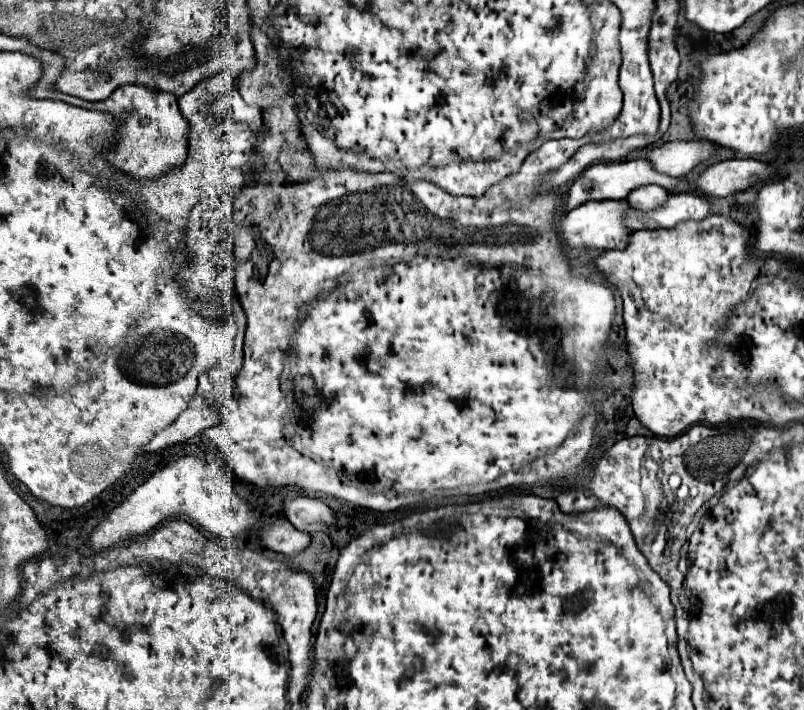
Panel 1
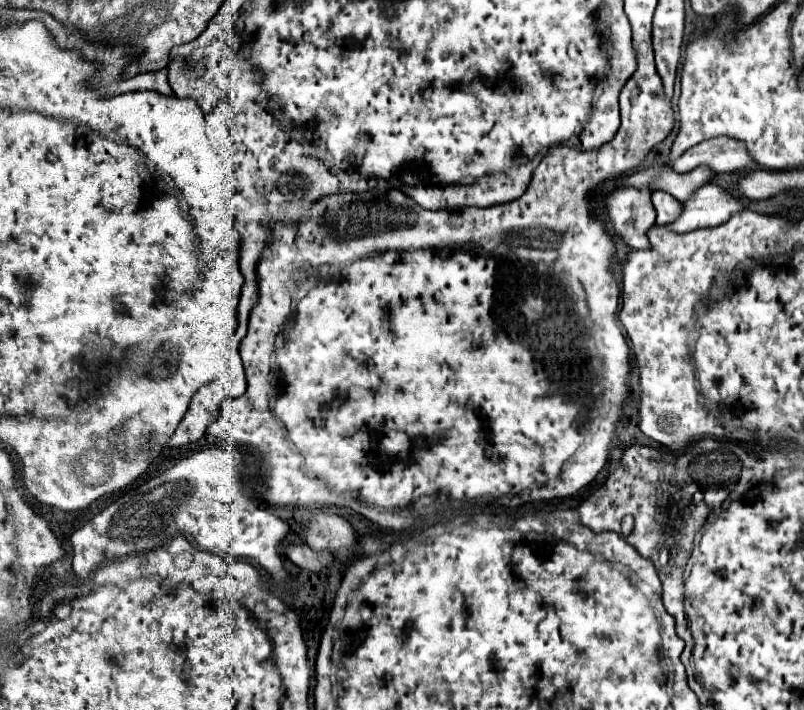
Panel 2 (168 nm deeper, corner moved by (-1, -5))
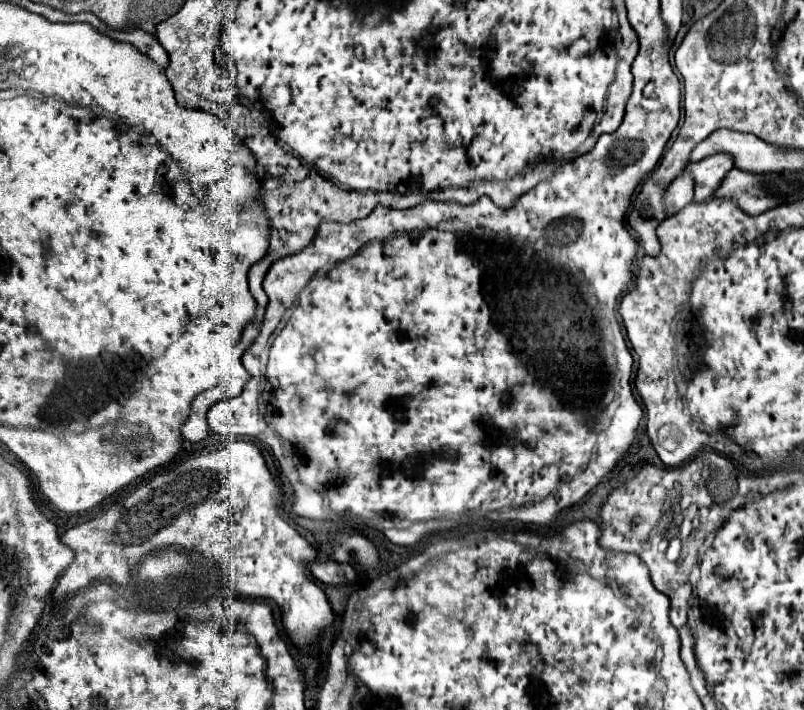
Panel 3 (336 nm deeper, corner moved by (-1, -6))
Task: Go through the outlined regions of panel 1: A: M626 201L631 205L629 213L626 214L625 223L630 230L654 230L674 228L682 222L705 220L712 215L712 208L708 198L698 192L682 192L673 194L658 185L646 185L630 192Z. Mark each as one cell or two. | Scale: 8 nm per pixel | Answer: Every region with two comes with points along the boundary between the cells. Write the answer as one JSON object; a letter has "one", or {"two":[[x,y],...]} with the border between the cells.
{"A":{"two":[[671,193],[658,208],[649,211],[631,209]]}}

